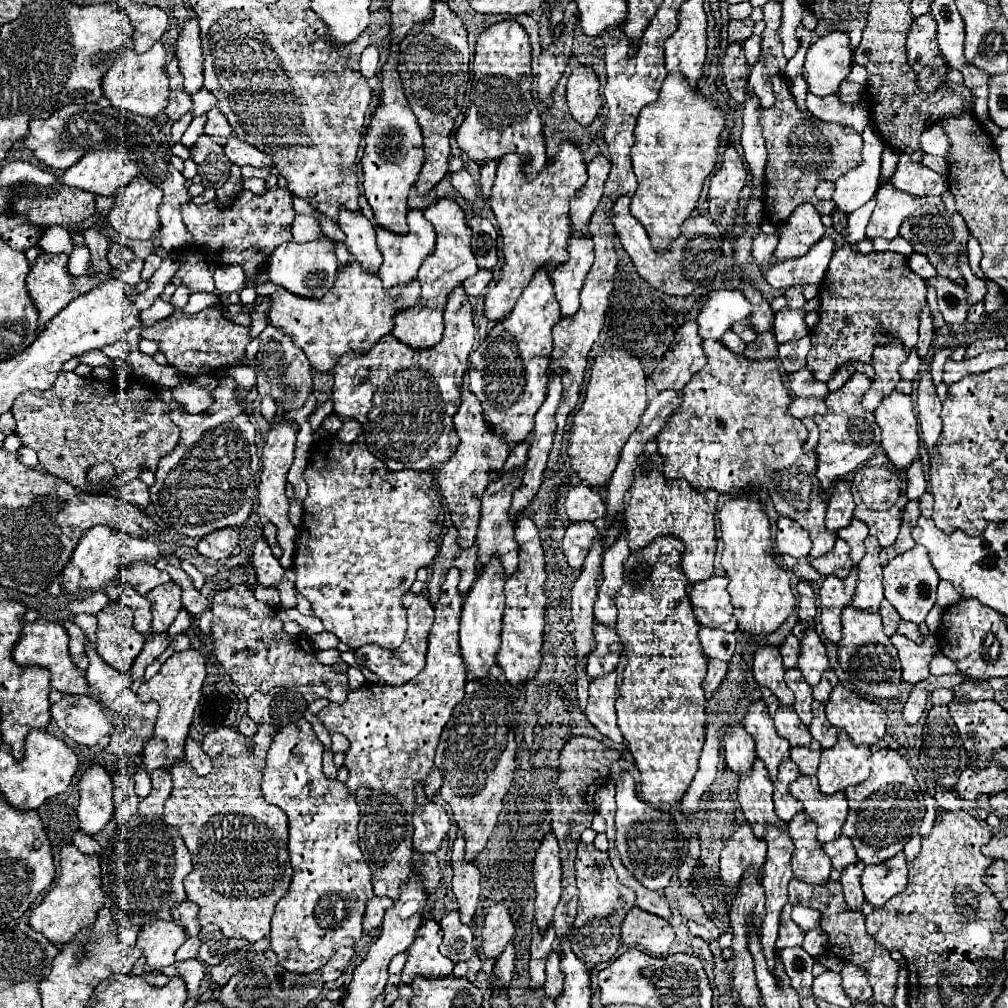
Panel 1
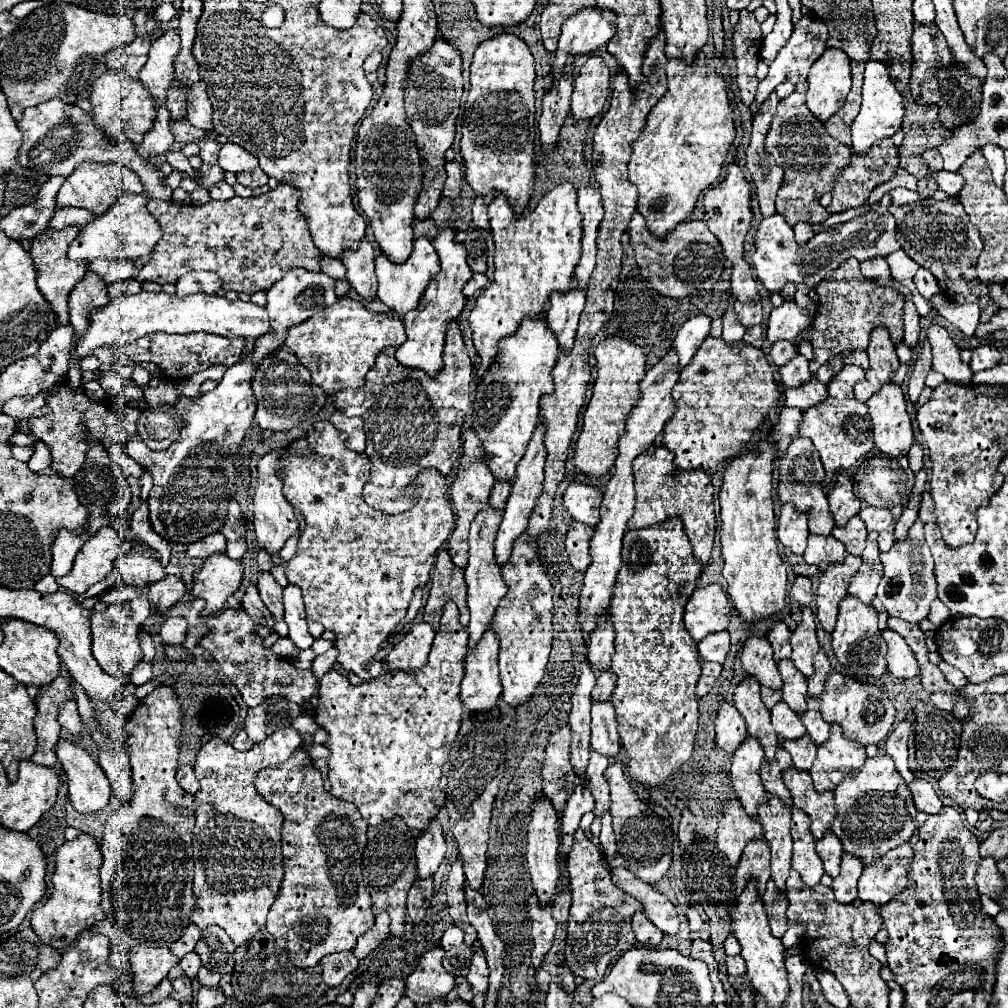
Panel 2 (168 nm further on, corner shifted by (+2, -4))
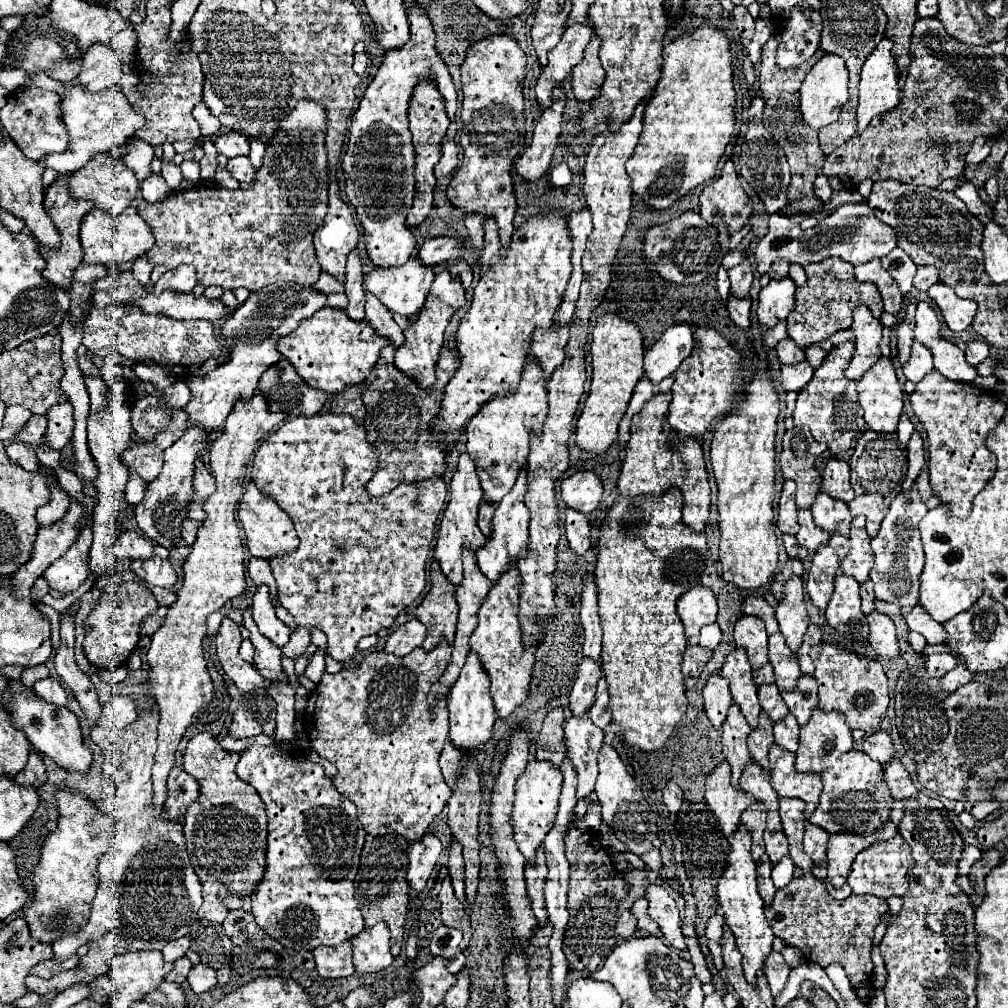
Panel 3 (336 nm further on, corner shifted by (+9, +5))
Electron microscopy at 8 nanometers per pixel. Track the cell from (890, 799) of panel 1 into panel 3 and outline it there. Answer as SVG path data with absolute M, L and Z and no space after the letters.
M849 751L835 765L821 773L823 793L817 809L809 815L809 823L819 825L827 833L875 833L889 819L893 797L881 781L881 763L863 751Z

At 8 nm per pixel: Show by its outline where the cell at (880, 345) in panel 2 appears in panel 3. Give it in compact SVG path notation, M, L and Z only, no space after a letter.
M859 305L853 311L851 329L855 333L855 353L845 369L845 377L859 379L877 361L877 357L881 357L879 341L883 325L879 323L879 319L871 315L871 311L865 305Z

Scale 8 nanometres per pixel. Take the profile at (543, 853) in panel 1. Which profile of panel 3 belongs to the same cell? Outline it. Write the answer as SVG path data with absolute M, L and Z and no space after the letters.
M529 761L521 777L517 779L517 793L515 793L515 807L513 807L513 829L515 829L515 843L519 851L525 855L529 863L535 859L535 851L545 839L545 833L553 827L557 807L559 807L559 793L561 793L561 771L549 761Z

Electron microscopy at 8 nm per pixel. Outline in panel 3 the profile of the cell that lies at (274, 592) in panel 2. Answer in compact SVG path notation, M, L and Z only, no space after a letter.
M265 585L257 587L257 591L253 595L253 621L257 623L259 633L263 637L267 637L273 645L277 645L277 647L287 645L291 631L275 615L275 607L269 601L269 589Z

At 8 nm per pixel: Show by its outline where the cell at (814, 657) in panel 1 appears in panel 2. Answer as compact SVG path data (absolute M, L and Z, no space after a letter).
M802 608L802 624L792 632L790 644L792 644L792 662L802 672L804 678L810 678L814 674L814 656L818 654L818 638L816 638L815 614L810 608Z

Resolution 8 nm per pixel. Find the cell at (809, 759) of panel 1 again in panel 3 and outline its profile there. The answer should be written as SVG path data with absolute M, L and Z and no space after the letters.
M789 713L785 715L783 721L777 721L773 725L773 735L775 735L775 743L785 747L787 751L795 751L797 749L797 739L799 739L799 723L797 719Z

